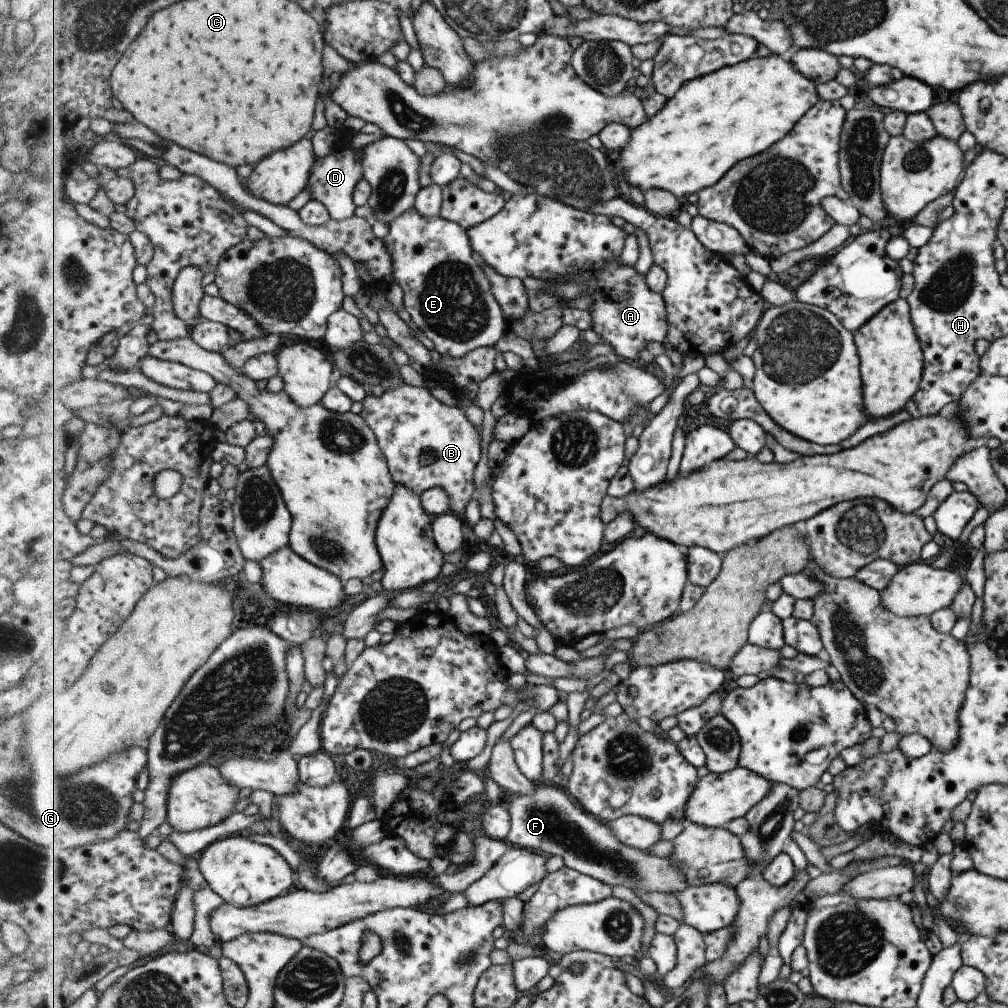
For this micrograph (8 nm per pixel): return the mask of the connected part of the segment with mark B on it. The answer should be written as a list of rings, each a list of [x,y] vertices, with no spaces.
[[[404,384],[399,388],[385,392],[380,397],[370,394],[364,402],[366,409],[363,418],[375,430],[380,447],[390,462],[391,472],[397,484],[407,485],[416,493],[423,495],[435,487],[444,488],[453,501],[453,512],[464,518],[470,498],[476,498],[474,474],[484,456],[484,444],[480,428],[468,418],[462,407],[453,407],[440,402],[427,387],[418,388]]]

